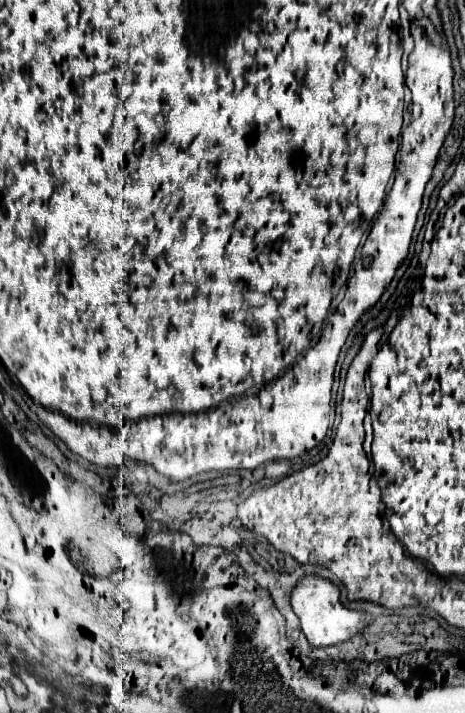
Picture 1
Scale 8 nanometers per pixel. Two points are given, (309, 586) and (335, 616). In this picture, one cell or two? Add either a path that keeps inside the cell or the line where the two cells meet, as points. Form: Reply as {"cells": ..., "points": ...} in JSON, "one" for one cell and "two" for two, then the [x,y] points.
{"cells":"one","points":[[307,601]]}

